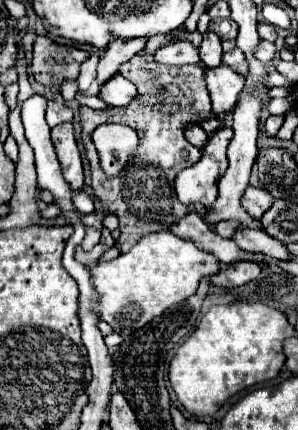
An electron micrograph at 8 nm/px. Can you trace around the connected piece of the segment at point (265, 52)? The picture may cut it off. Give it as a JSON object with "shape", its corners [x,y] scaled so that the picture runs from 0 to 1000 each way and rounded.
{"shape":[[[876,95],[862,119],[856,119],[856,133],[869,133],[883,147],[916,142],[916,133],[923,133],[923,105],[903,100],[903,95]]]}

